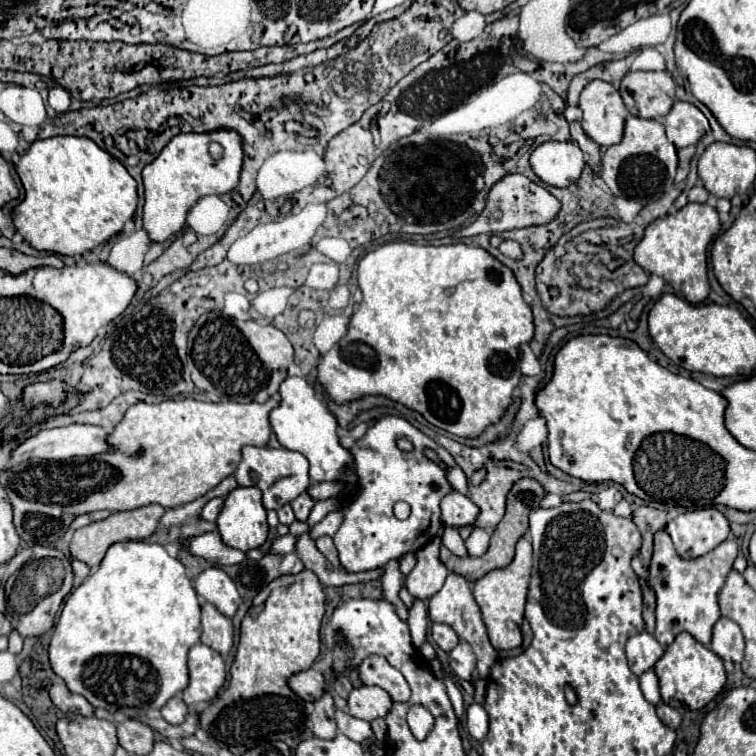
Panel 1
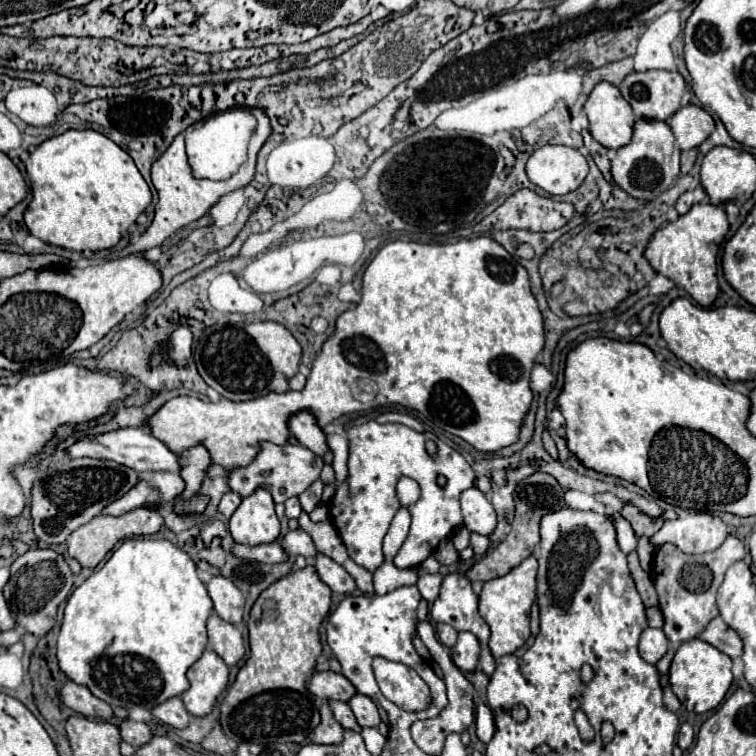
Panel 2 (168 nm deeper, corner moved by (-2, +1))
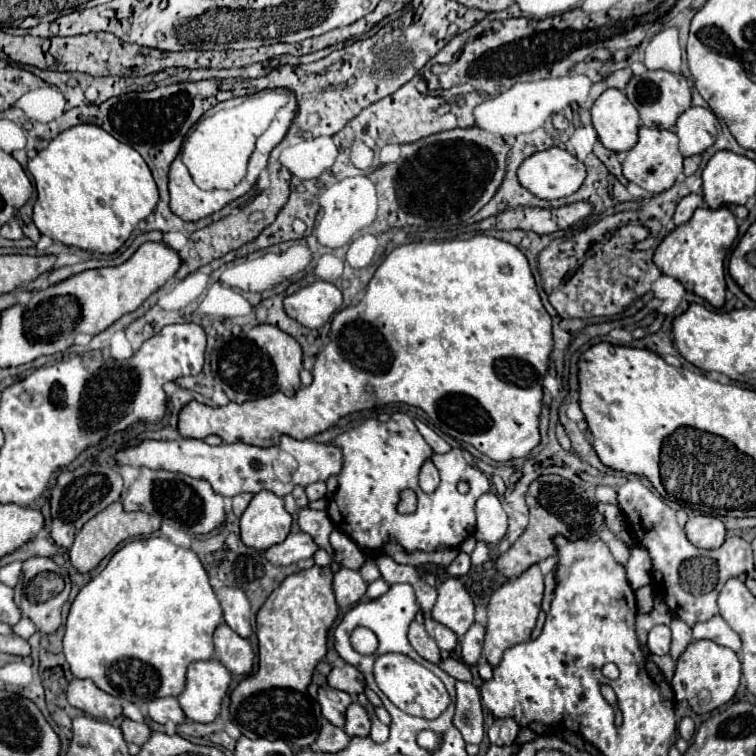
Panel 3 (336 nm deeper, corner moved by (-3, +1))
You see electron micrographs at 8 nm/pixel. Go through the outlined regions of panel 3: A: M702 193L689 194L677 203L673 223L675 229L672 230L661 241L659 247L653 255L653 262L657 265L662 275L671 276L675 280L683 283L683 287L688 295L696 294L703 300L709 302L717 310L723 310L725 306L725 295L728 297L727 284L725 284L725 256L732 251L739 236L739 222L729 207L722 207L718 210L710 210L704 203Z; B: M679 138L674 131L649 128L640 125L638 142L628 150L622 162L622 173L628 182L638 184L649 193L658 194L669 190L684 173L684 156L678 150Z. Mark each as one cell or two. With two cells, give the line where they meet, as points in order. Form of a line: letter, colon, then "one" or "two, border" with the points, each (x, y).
A: two, border (705, 207), (699, 207), (684, 223), (675, 226)
B: one

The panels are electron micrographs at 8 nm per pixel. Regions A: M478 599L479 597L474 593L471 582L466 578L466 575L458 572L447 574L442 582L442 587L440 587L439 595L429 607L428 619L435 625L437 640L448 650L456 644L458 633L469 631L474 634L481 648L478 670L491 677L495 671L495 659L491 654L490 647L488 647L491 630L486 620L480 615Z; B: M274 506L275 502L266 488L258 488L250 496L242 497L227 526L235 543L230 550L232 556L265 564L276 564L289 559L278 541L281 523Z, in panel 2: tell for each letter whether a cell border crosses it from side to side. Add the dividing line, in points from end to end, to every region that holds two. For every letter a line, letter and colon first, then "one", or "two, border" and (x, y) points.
A: two, border (434, 624), (436, 622), (447, 623), (459, 632)
B: two, border (277, 540), (253, 546), (235, 543)

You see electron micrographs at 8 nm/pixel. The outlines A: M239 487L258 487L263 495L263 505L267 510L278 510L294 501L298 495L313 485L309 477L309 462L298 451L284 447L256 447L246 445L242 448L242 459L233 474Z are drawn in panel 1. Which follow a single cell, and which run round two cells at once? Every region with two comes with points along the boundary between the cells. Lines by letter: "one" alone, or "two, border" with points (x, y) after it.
A: one

